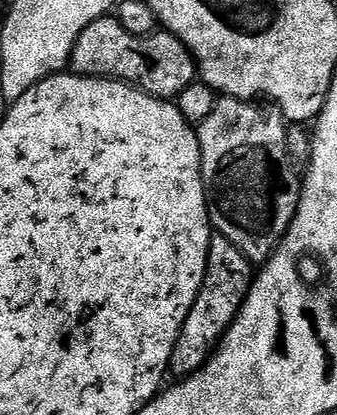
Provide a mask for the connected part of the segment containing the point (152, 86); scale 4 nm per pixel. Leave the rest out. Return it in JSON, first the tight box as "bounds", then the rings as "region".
{"bounds":[70,16,198,100],"region":[[[105,16],[92,23],[80,40],[74,44],[72,61],[70,63],[71,73],[81,74],[84,78],[110,78],[114,82],[125,82],[128,86],[135,86],[137,90],[151,94],[153,98],[175,100],[179,98],[182,91],[197,81],[198,67],[192,53],[184,47],[182,40],[178,40],[173,34],[157,32],[148,38],[130,36],[126,28],[115,16]]]}

